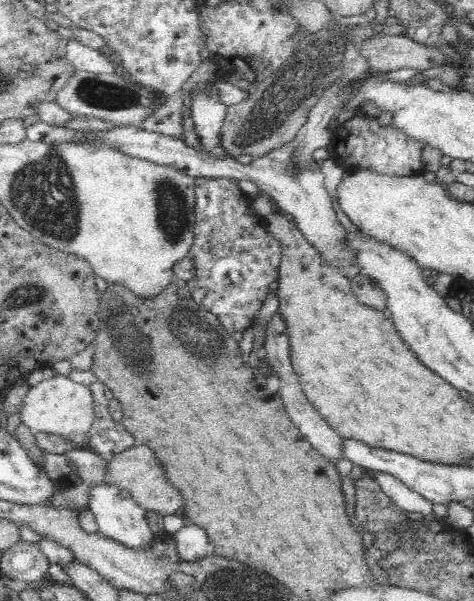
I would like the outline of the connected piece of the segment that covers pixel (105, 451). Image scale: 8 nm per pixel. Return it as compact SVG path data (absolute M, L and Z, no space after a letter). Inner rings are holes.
M96 381L89 388L94 400L94 420L84 446L105 459L111 459L135 446L136 440L121 422L111 417L109 400L105 397L106 385Z

